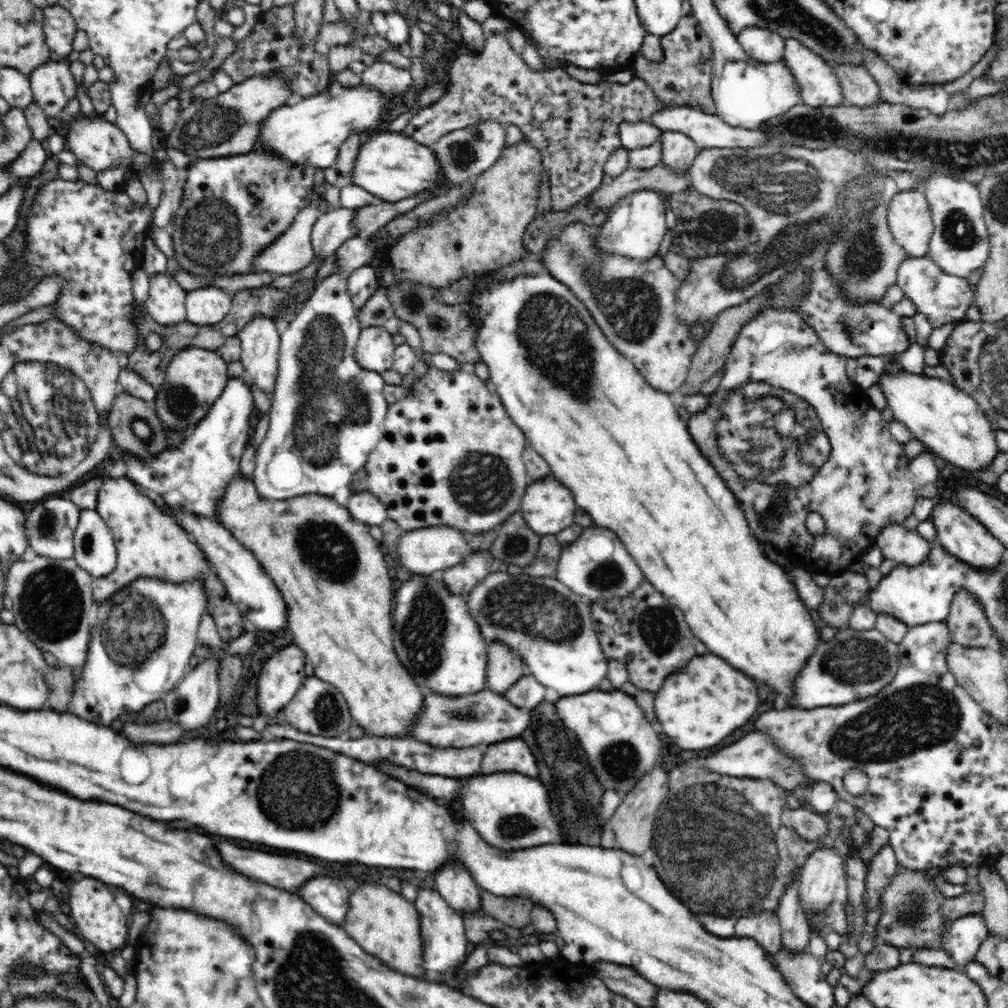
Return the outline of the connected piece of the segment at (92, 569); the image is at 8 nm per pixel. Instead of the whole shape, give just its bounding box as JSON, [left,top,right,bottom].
[73,509,117,578]

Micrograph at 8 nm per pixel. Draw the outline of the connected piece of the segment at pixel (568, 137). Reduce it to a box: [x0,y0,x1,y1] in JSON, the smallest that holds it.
[401,14,667,211]

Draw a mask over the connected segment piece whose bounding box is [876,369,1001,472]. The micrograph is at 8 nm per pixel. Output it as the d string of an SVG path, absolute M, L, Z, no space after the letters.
M903 369L900 372L885 371L880 374L876 386L880 386L885 395L893 418L904 423L915 438L925 444L927 450L954 466L967 472L978 472L988 468L1000 454L990 421L976 400L955 384L951 385L936 377L918 376Z

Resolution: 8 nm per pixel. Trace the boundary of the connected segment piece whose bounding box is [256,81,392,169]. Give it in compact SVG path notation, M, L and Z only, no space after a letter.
M334 81L328 86L326 92L304 98L292 106L282 105L272 111L268 118L263 120L262 127L259 128L256 137L259 138L262 149L275 152L276 156L292 164L310 164L315 168L325 169L333 166L340 146L352 133L358 133L365 137L375 132L376 126L384 122L384 116L388 112L388 103L390 101L392 100L387 100L375 88L370 88L367 84L362 83L356 87L342 87L340 83Z

